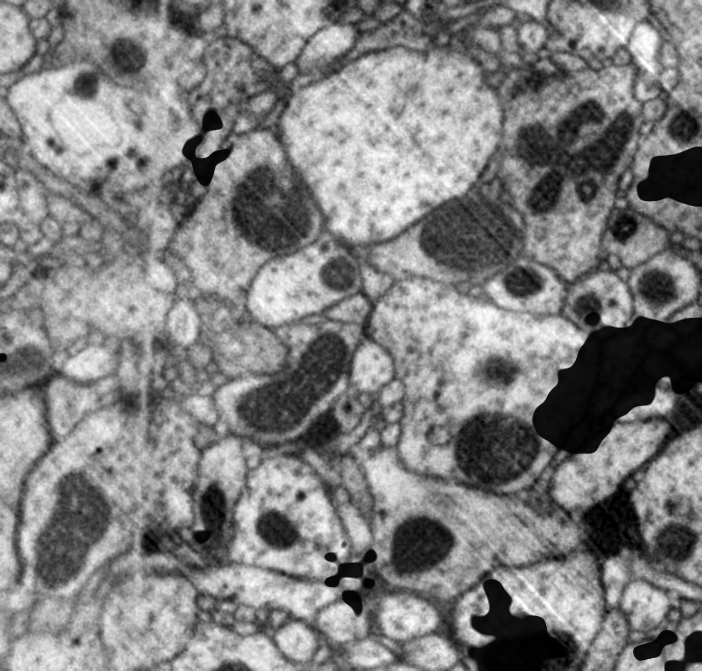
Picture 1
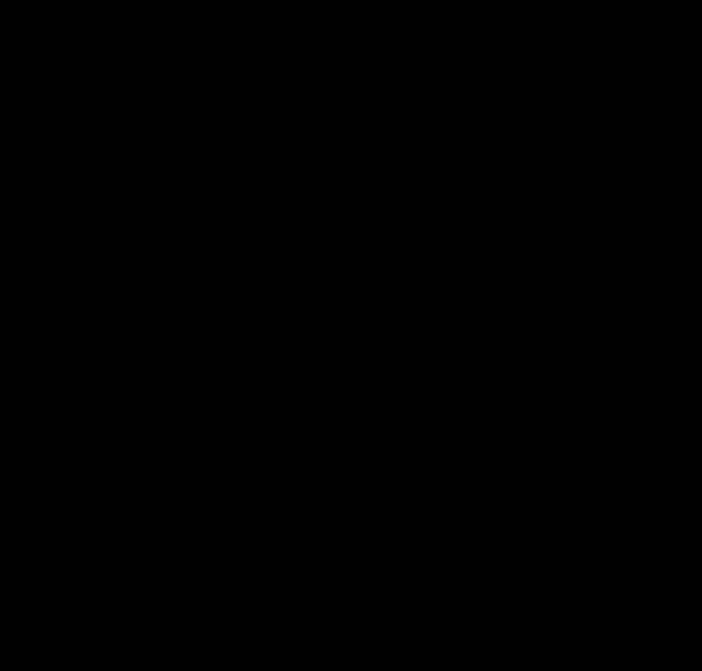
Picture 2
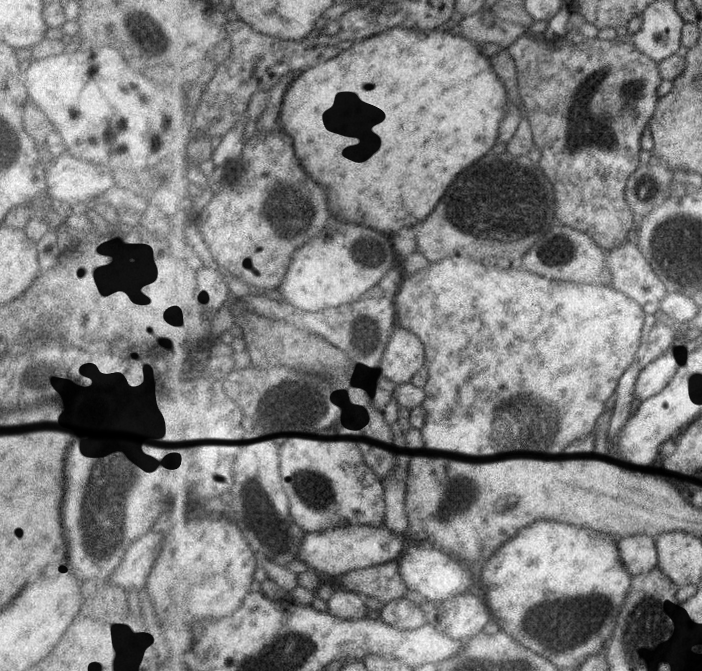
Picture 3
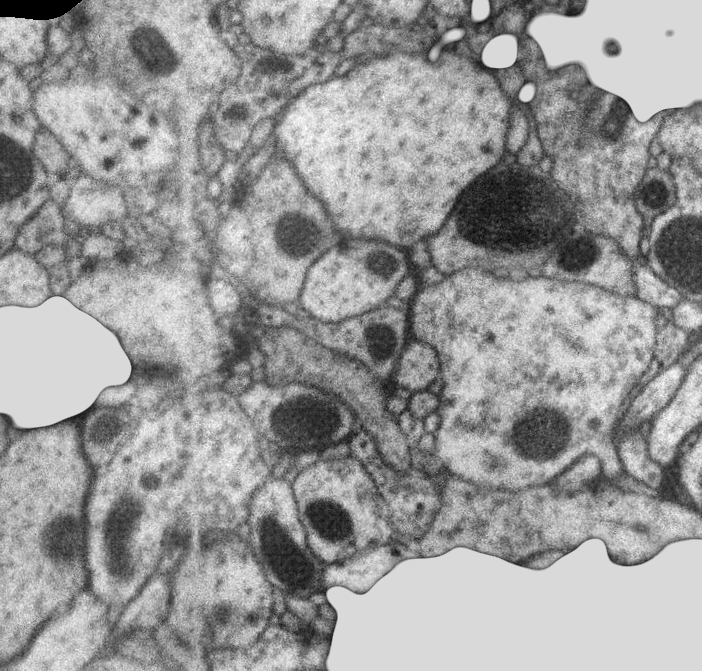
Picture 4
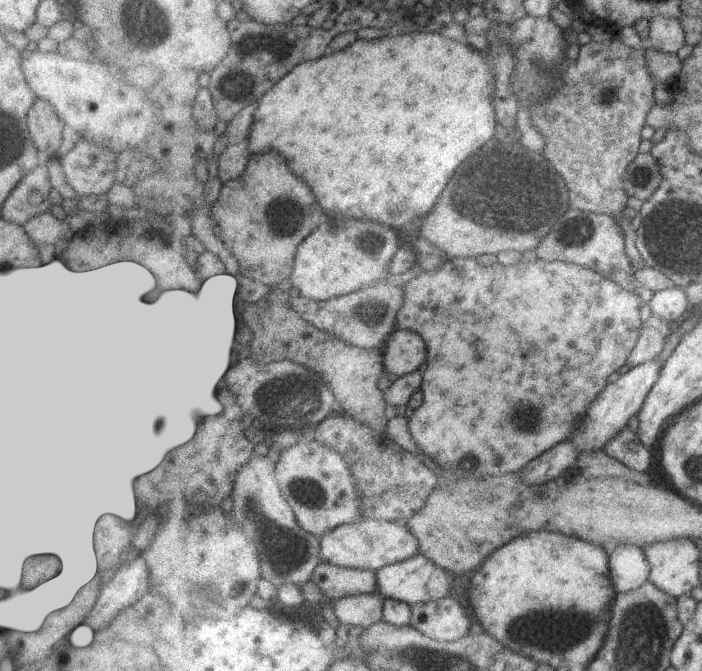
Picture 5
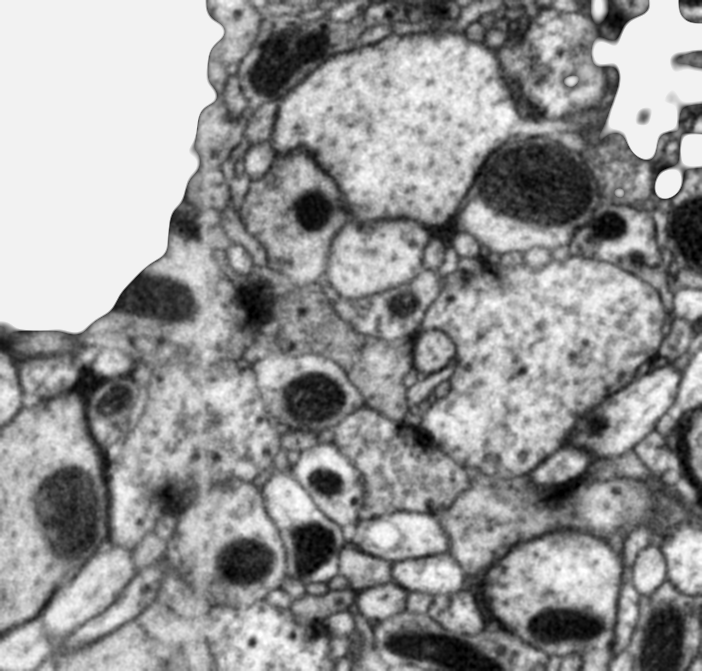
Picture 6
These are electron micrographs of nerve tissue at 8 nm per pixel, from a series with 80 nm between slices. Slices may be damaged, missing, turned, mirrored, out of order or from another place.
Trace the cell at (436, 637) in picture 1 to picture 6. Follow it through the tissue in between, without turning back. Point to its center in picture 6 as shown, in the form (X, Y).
(457, 612)

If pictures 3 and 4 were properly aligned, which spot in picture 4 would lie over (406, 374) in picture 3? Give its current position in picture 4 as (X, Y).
(421, 382)

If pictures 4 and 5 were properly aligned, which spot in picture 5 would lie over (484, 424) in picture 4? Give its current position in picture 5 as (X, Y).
(469, 405)

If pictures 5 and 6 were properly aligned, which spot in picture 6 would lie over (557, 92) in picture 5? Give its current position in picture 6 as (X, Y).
(587, 89)

